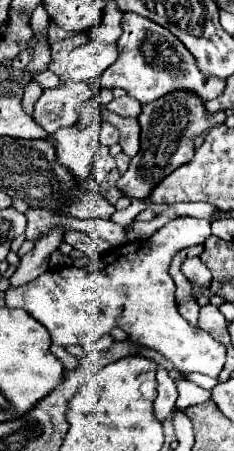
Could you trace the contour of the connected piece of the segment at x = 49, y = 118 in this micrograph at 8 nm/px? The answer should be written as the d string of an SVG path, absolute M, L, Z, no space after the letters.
M67 82L57 88L43 90L39 100L35 102L33 118L45 128L45 132L55 132L57 128L73 124L79 118L79 104L83 104L91 96L93 90L85 82Z

